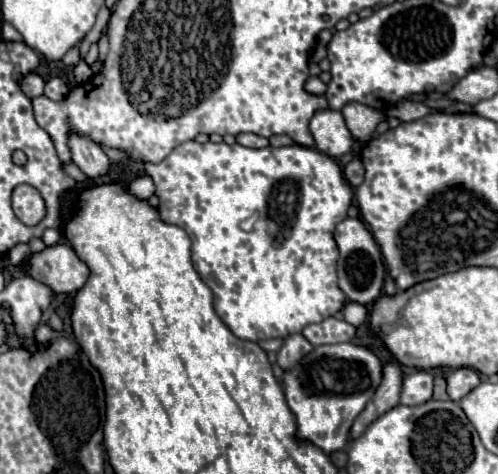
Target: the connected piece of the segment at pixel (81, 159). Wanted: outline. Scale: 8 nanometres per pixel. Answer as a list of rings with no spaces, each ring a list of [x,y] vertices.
[[[72,135],[70,137],[70,151],[72,151],[74,163],[86,173],[88,179],[98,181],[102,177],[110,177],[112,175],[112,163],[110,163],[110,159],[90,139]]]

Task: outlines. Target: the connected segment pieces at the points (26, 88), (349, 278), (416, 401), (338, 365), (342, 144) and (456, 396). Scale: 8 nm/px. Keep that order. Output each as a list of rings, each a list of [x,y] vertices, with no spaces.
[[[36,73],[26,75],[26,77],[20,81],[20,85],[22,85],[22,91],[24,91],[30,99],[44,95],[44,79],[42,79],[40,75],[36,75]]]
[[[344,219],[336,225],[334,239],[340,249],[338,257],[338,287],[346,295],[348,301],[370,305],[382,295],[382,285],[384,285],[384,263],[382,263],[382,253],[380,247],[376,245],[372,233],[366,229],[366,225],[360,219]]]
[[[414,371],[404,377],[400,403],[402,405],[420,405],[432,399],[432,375],[428,371]]]
[[[336,343],[314,347],[292,369],[282,375],[286,403],[296,417],[296,439],[308,441],[324,453],[344,449],[350,437],[350,425],[362,413],[366,401],[374,395],[382,379],[380,359],[366,347],[354,343]]]
[[[316,111],[310,119],[310,133],[316,141],[316,149],[332,159],[342,157],[352,149],[352,135],[340,111]]]
[[[460,367],[460,369],[454,369],[450,375],[448,375],[448,395],[452,401],[460,401],[466,393],[470,393],[478,383],[480,383],[480,377],[474,369],[470,367]]]

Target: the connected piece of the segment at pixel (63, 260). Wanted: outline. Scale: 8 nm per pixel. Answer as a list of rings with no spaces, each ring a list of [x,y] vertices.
[[[60,241],[30,257],[28,275],[46,283],[54,293],[74,295],[88,281],[90,269],[66,241]]]

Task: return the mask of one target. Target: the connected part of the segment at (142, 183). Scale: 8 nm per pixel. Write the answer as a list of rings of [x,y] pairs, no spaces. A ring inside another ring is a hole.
[[[140,175],[140,177],[130,181],[128,193],[134,195],[136,199],[140,199],[140,201],[146,201],[146,199],[150,199],[154,195],[154,183],[152,183],[152,179],[148,175]]]

